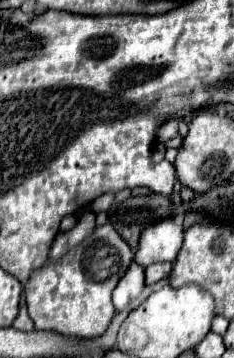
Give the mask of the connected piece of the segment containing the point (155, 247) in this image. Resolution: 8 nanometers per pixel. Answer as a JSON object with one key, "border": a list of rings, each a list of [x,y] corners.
{"border":[[[177,218],[159,220],[155,226],[149,226],[149,230],[141,232],[139,248],[135,252],[135,262],[141,264],[143,268],[163,260],[175,262],[181,244],[183,244],[181,220]]]}

